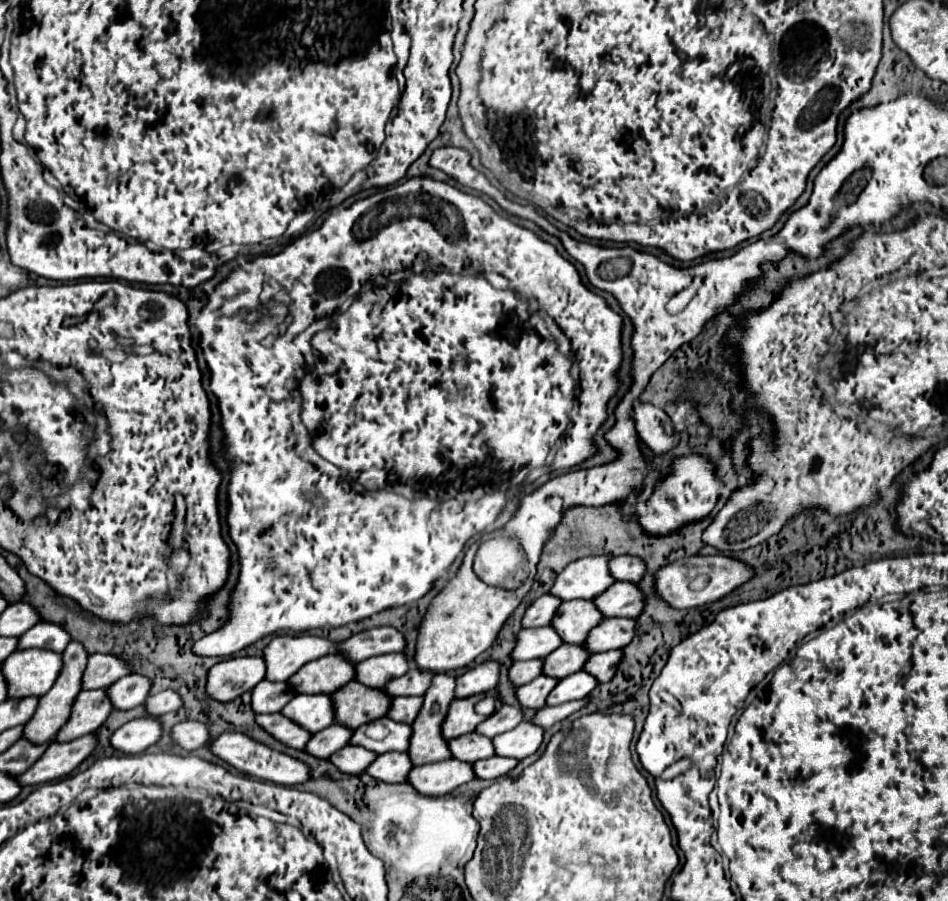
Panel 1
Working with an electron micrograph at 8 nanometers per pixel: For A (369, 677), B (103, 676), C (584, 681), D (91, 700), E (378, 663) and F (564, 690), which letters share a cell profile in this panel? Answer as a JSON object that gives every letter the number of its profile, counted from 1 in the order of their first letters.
{"A":1,"B":2,"C":3,"D":4,"E":1,"F":3}

